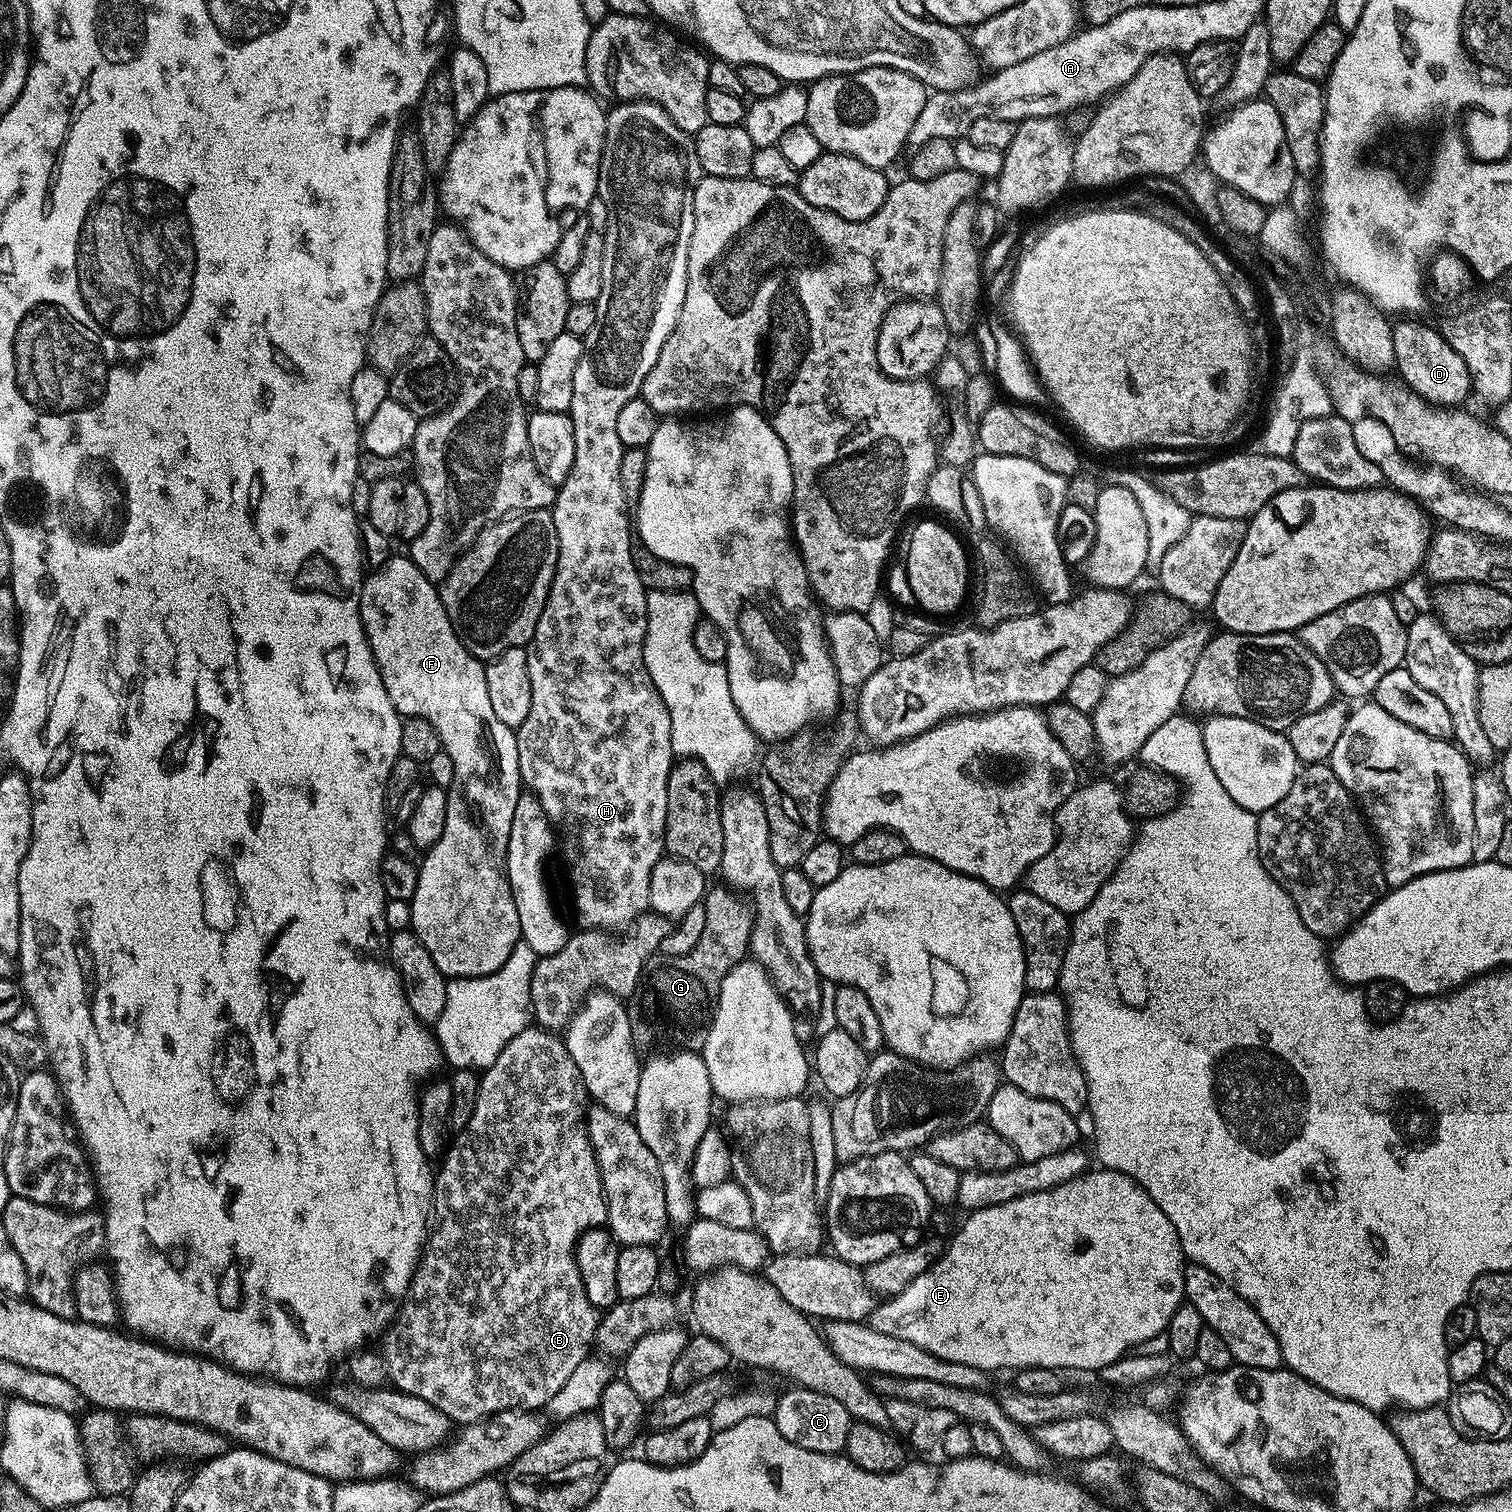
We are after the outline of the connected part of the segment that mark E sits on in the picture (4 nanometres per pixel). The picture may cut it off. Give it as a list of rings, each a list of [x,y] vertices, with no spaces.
[[[1112,1168],[1089,1170],[1062,1186],[1054,1186],[1045,1192],[1026,1194],[1022,1198],[1014,1198],[998,1206],[983,1208],[971,1213],[967,1218],[969,1220],[957,1230],[956,1237],[952,1241],[950,1239],[947,1241],[944,1255],[935,1260],[922,1274],[918,1274],[918,1278],[914,1278],[914,1282],[906,1285],[898,1295],[877,1303],[870,1317],[870,1326],[878,1330],[878,1334],[914,1342],[914,1346],[922,1346],[922,1350],[938,1358],[946,1358],[946,1362],[960,1362],[962,1366],[974,1366],[989,1374],[1000,1372],[1003,1368],[1019,1370],[1034,1366],[1046,1366],[1057,1370],[1073,1368],[1076,1372],[1096,1374],[1100,1369],[1110,1366],[1115,1360],[1122,1359],[1133,1350],[1151,1345],[1148,1343],[1155,1336],[1163,1337],[1168,1331],[1170,1318],[1174,1318],[1174,1310],[1178,1310],[1178,1306],[1185,1303],[1186,1257],[1170,1218],[1166,1218],[1166,1214],[1158,1210],[1158,1202],[1154,1202],[1154,1198],[1150,1198],[1150,1194],[1146,1194],[1146,1190],[1142,1190],[1142,1186],[1134,1182],[1134,1178],[1115,1172]]]

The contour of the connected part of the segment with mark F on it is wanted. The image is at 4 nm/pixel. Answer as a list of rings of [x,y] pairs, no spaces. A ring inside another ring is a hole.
[[[389,555],[387,562],[381,568],[375,569],[365,579],[364,585],[360,588],[360,621],[364,627],[364,633],[368,639],[368,645],[372,651],[372,657],[376,660],[376,665],[380,671],[382,682],[386,686],[386,694],[390,702],[395,706],[401,717],[417,716],[426,718],[434,730],[438,730],[440,747],[446,754],[450,754],[450,762],[454,762],[454,782],[446,789],[448,793],[448,805],[446,806],[446,830],[442,830],[442,838],[434,842],[434,846],[423,853],[419,861],[419,872],[417,874],[417,889],[410,901],[412,905],[412,926],[410,931],[430,950],[430,958],[434,958],[434,966],[442,970],[445,978],[455,978],[458,976],[489,976],[494,974],[508,961],[510,954],[516,944],[521,943],[520,923],[518,922],[518,906],[512,897],[512,887],[508,881],[508,847],[510,846],[510,826],[514,822],[514,806],[518,806],[518,798],[522,791],[522,781],[518,770],[518,742],[514,729],[506,726],[506,722],[501,722],[494,715],[494,710],[490,703],[490,693],[486,690],[486,674],[484,664],[477,656],[471,656],[466,650],[466,646],[458,638],[450,618],[440,601],[440,594],[437,585],[414,566],[414,562],[407,555]]]

